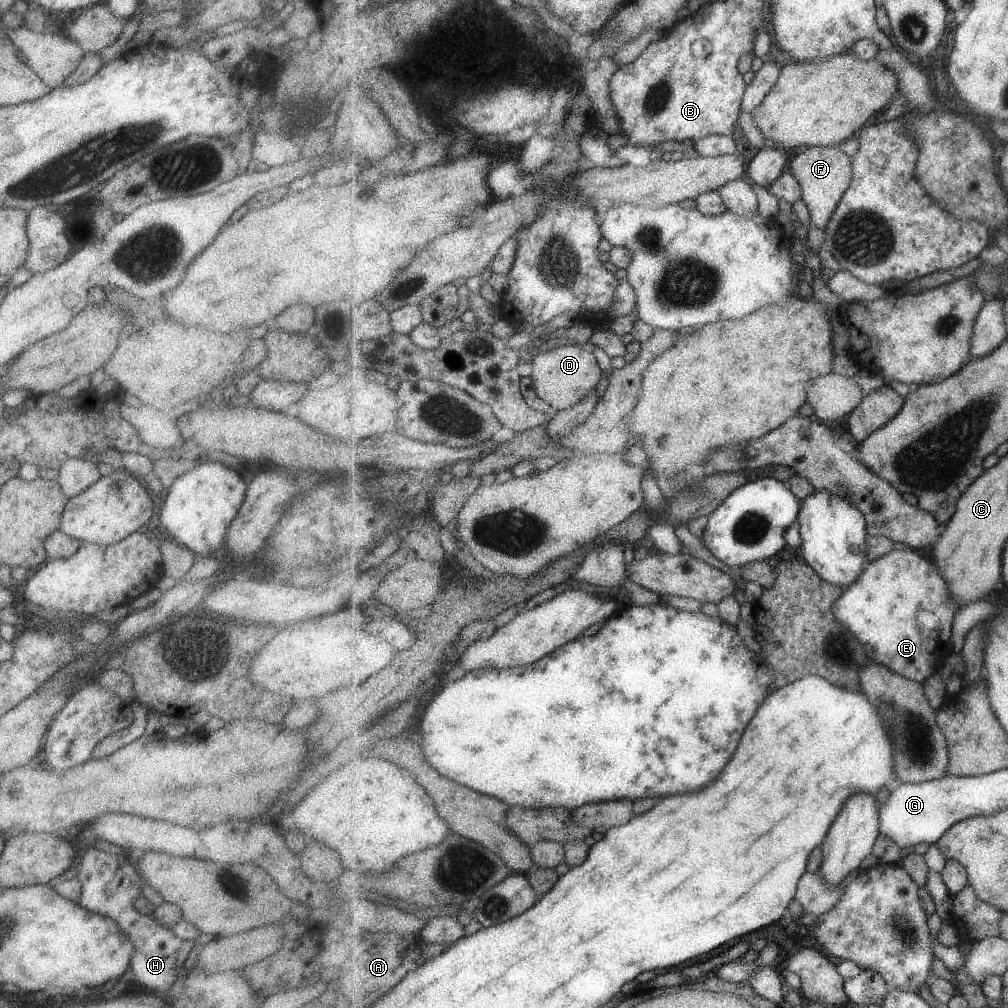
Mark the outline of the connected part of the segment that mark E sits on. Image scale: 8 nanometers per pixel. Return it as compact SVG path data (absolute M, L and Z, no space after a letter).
M911 547L892 550L871 562L855 584L843 589L843 596L833 606L833 614L859 638L870 659L920 683L935 675L944 665L945 659L951 656L951 627L955 613L957 608L949 598L949 584L936 563L933 564Z

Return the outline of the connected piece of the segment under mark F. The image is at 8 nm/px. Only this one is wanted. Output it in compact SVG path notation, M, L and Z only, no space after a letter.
M815 145L795 156L789 162L788 169L801 184L803 201L808 208L810 220L824 233L845 192L852 185L854 173L852 158L841 145Z

